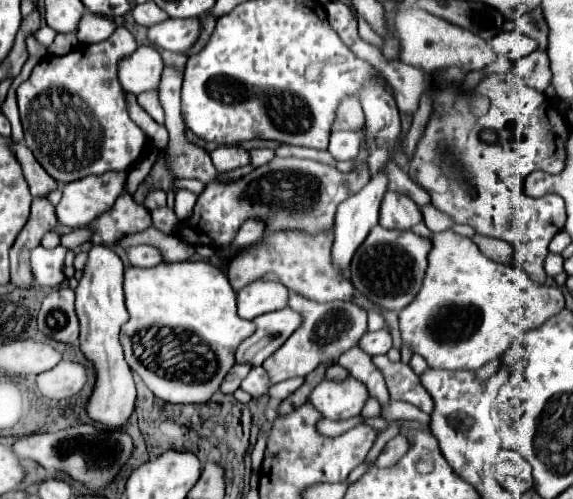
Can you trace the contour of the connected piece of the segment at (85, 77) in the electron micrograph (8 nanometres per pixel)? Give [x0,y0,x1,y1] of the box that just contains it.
[17,27,147,183]

